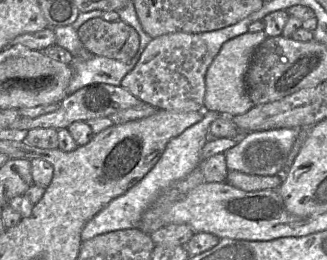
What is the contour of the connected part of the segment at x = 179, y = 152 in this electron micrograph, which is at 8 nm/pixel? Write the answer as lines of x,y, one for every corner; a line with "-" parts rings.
204,111
203,118
171,139
154,167
135,185
122,195
111,200
102,210
91,218
81,231
82,242
93,237
116,230
139,228
143,212
172,183
184,178
200,164
200,153
210,139
209,127
219,117
227,116
216,111

